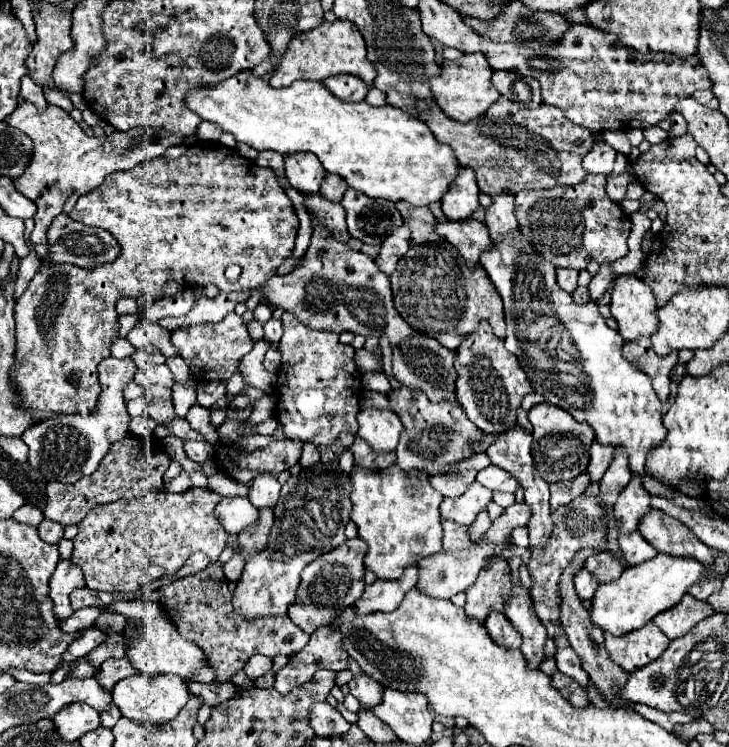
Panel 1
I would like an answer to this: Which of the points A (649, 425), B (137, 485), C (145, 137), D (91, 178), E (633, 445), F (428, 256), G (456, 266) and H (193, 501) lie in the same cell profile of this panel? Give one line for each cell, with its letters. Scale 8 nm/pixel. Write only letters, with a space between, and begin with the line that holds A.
A E
B
C D
F G
H

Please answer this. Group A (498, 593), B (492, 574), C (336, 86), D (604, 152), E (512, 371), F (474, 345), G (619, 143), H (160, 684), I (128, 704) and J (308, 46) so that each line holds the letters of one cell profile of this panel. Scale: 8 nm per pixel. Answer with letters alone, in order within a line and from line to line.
A B
C
D
E F
G
H I
J

